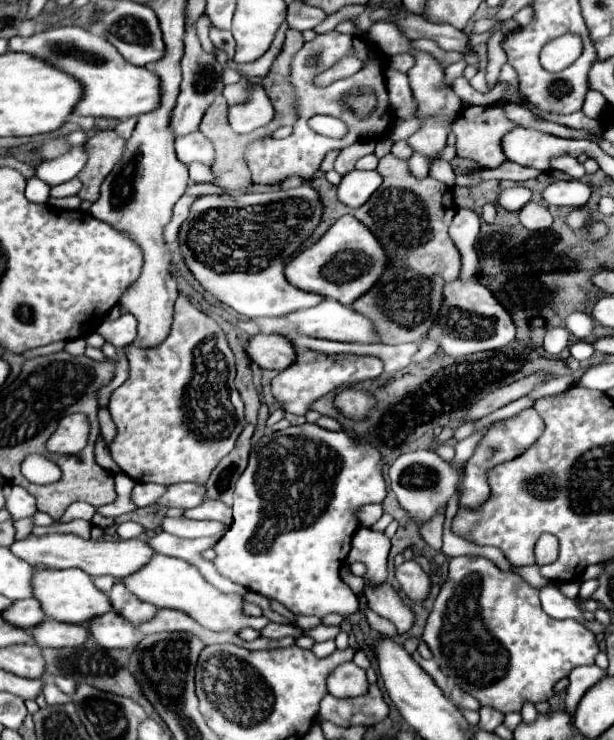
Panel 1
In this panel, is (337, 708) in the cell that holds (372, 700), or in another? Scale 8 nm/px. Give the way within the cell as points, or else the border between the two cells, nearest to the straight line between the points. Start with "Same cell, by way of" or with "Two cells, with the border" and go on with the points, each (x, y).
Same cell, by way of (355, 707)

